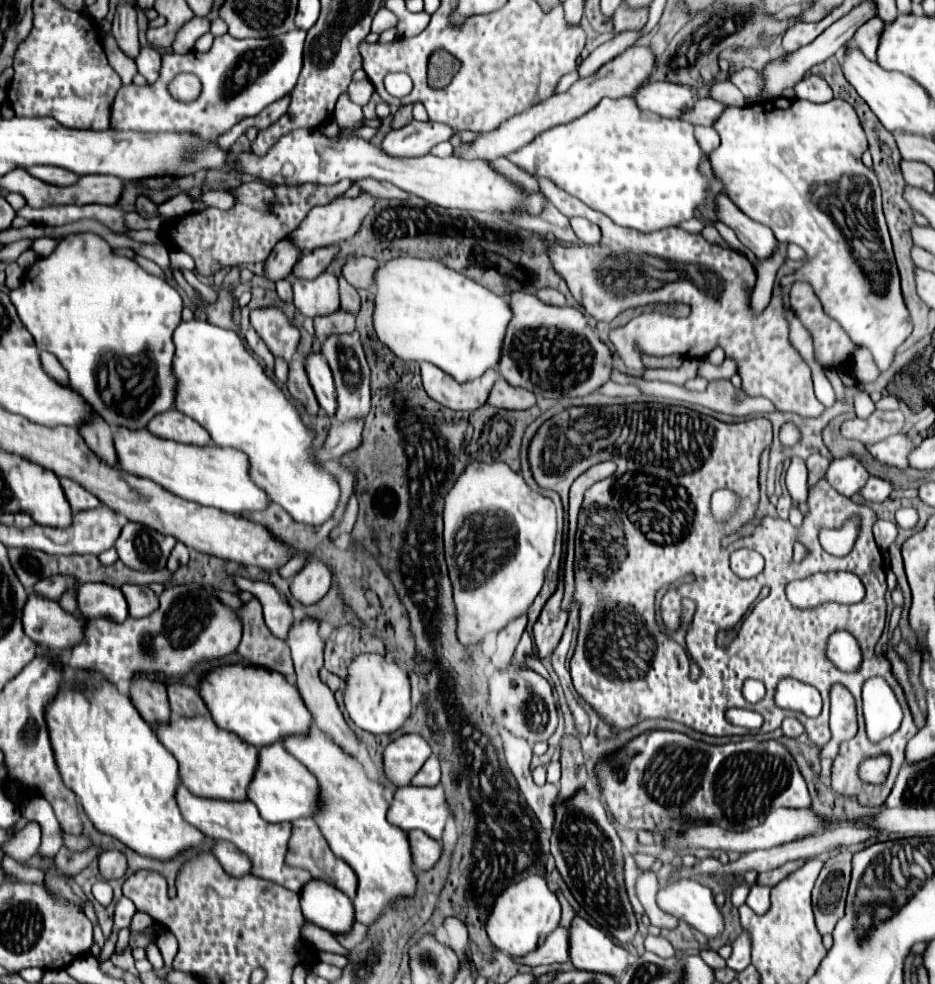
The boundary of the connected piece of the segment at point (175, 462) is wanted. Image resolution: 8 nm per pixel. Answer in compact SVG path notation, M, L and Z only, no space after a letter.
M120 429L114 437L116 453L120 457L120 469L126 473L146 477L168 489L170 493L188 501L216 507L224 513L242 515L266 509L270 505L268 493L260 489L250 477L250 461L242 451L222 447L196 447L180 445L176 441L154 437L148 429L130 431Z

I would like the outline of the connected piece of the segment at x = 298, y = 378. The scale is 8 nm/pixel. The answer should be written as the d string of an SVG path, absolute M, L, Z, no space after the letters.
M292 359L288 363L288 381L286 381L286 385L288 385L290 395L296 397L298 401L302 401L310 413L316 413L320 409L318 401L312 393L312 387L308 383L308 375L306 375L302 359Z

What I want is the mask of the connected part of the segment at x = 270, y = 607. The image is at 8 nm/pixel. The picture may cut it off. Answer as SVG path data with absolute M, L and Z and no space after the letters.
M234 577L234 585L242 591L252 593L264 607L264 621L268 625L268 629L272 631L274 637L284 639L288 635L288 629L294 623L292 617L292 607L288 605L288 601L276 591L274 585L270 583L262 583L262 581L250 581L244 577Z

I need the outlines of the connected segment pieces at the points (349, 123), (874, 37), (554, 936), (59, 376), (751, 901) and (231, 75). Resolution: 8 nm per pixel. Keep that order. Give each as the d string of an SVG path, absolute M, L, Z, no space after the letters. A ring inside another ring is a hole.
M342 93L339 96L333 117L338 125L340 125L340 131L346 131L346 129L358 129L360 127L360 119L362 119L362 107L353 103L348 93Z
M872 19L872 21L866 21L854 33L856 47L864 53L864 57L870 57L870 61L876 61L876 49L880 45L880 33L882 31L884 31L884 23L880 19Z
M560 927L560 929L554 929L546 943L542 947L538 947L536 951L532 951L528 957L522 957L522 959L514 959L518 963L524 963L524 965L552 965L552 963L566 963L570 961L570 953L568 953L568 929L566 927Z
M50 353L50 355L40 355L40 361L42 361L44 369L46 369L52 377L56 377L56 381L62 381L64 385L68 385L68 373L62 369L60 361L58 361L52 353Z
M752 885L750 887L750 895L746 899L746 905L754 911L754 913L766 913L770 907L770 887L766 885Z
M300 29L276 39L234 39L226 33L216 37L212 49L206 53L162 53L162 69L156 83L144 87L128 85L118 91L112 105L110 127L142 133L192 133L200 139L216 141L220 133L226 133L244 117L260 113L294 89L302 69L304 37L306 33ZM180 71L196 73L202 81L202 93L194 103L180 103L166 91L166 83Z

